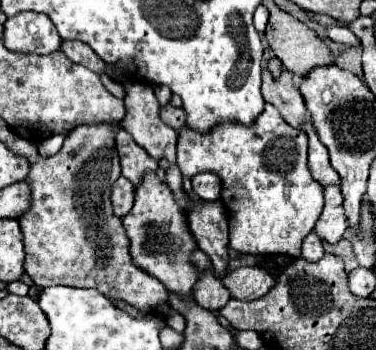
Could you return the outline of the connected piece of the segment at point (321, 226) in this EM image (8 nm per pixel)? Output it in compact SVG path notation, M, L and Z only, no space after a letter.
M338 185L324 187L324 211L316 221L314 231L328 243L338 243L348 229L348 219L342 207L342 193Z

